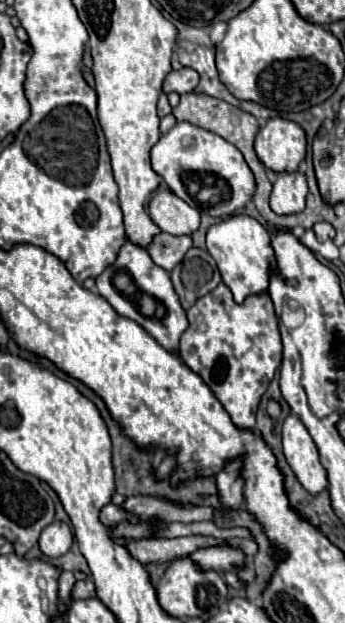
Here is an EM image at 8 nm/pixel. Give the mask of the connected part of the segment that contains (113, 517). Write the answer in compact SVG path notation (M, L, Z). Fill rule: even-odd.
M112 503L104 505L104 509L100 509L100 521L102 521L104 525L114 525L114 523L118 523L118 521L122 521L122 519L128 519L128 521L132 521L132 523L138 521L134 515L126 513L124 509L120 509L118 505L112 505Z

